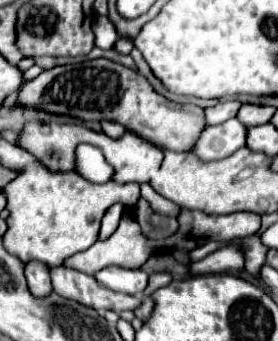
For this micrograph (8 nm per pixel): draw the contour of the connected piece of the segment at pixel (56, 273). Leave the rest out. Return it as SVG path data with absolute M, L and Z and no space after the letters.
M54 267L50 269L50 275L52 275L52 287L58 295L74 299L92 309L110 309L118 313L126 309L136 309L142 303L134 295L124 295L106 289L94 277L68 267Z

